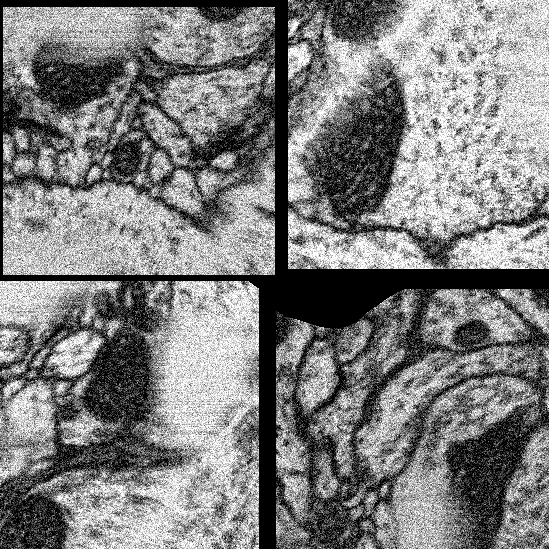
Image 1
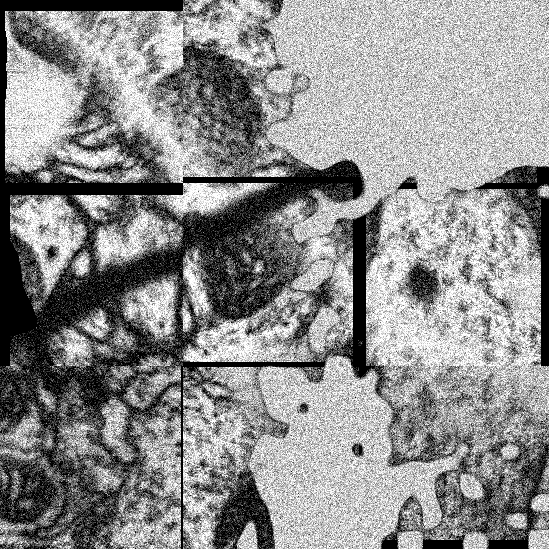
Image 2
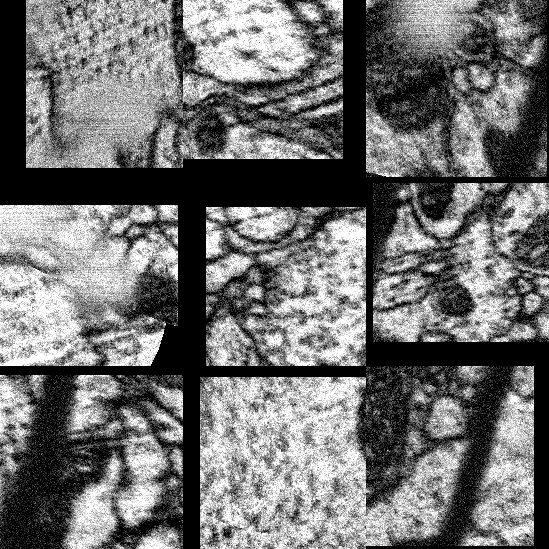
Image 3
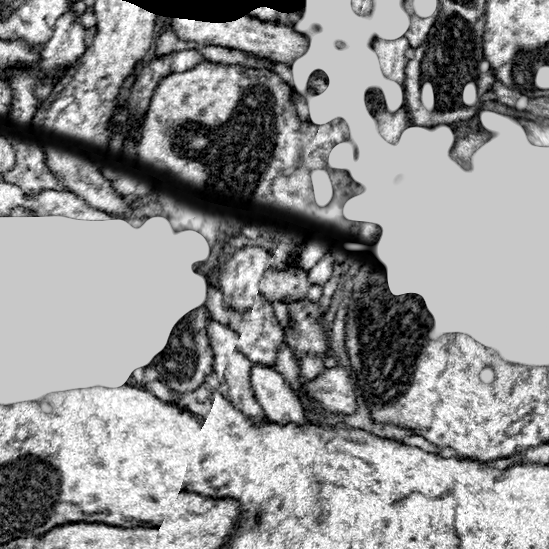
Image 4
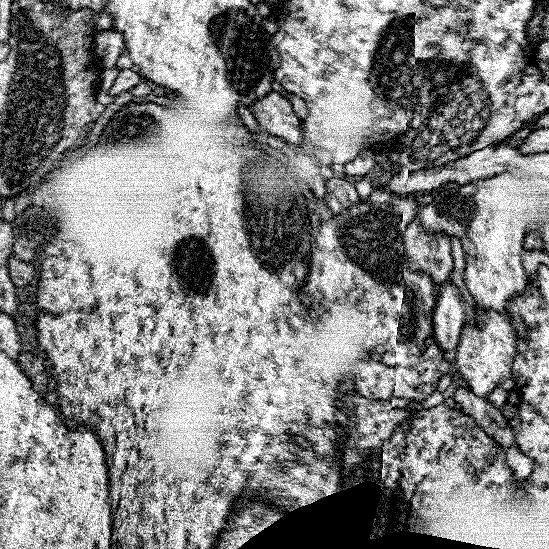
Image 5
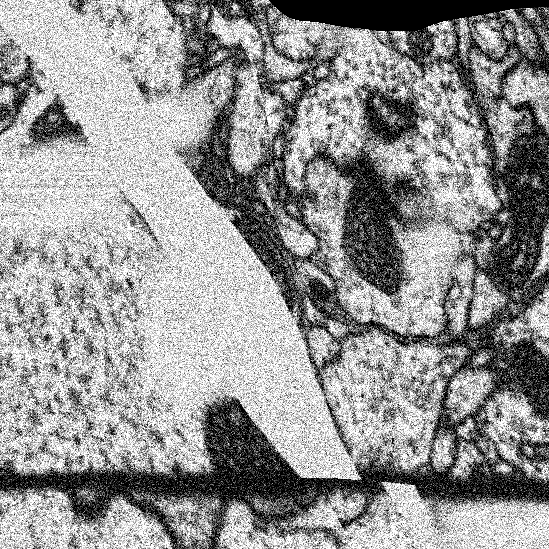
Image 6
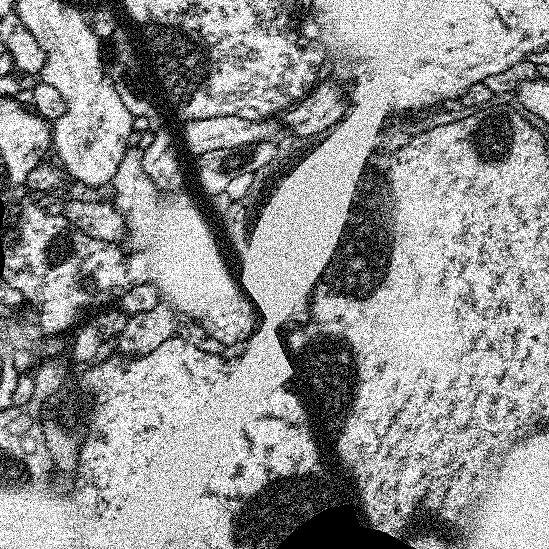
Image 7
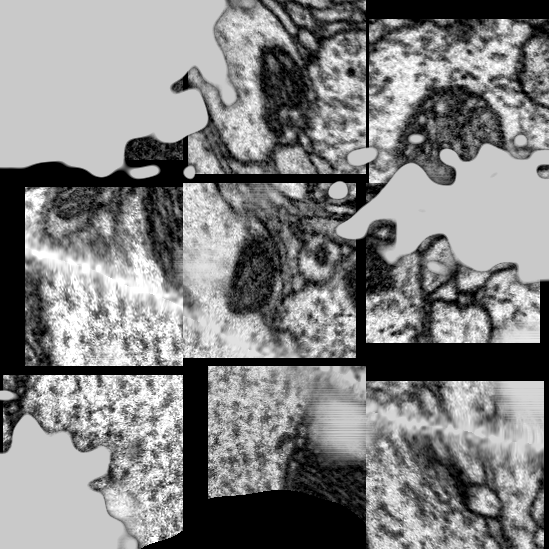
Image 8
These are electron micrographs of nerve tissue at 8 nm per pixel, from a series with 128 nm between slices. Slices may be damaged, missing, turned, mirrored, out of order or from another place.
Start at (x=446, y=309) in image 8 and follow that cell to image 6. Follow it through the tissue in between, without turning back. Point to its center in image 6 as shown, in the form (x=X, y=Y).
(x=488, y=301)

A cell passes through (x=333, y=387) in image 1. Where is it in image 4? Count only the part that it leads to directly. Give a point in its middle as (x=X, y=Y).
(x=68, y=44)

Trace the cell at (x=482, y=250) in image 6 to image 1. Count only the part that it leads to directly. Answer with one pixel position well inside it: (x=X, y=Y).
(x=372, y=498)

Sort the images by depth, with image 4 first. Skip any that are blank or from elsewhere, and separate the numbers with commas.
4, 1, 6, 3, 7, 2, 5, 8

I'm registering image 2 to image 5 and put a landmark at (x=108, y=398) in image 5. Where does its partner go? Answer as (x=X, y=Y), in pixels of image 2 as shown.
(x=547, y=417)

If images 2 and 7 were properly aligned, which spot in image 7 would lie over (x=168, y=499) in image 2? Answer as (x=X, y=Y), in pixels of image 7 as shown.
(x=122, y=476)

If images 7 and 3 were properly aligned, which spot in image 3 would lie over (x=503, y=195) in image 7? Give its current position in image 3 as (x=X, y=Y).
(x=252, y=436)

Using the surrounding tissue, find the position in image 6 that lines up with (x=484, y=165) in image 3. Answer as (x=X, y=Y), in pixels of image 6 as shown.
(x=350, y=422)

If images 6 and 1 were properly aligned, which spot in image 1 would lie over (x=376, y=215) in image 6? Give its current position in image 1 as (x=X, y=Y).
(x=469, y=497)

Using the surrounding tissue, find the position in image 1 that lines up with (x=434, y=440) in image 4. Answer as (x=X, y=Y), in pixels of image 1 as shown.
(x=415, y=223)

